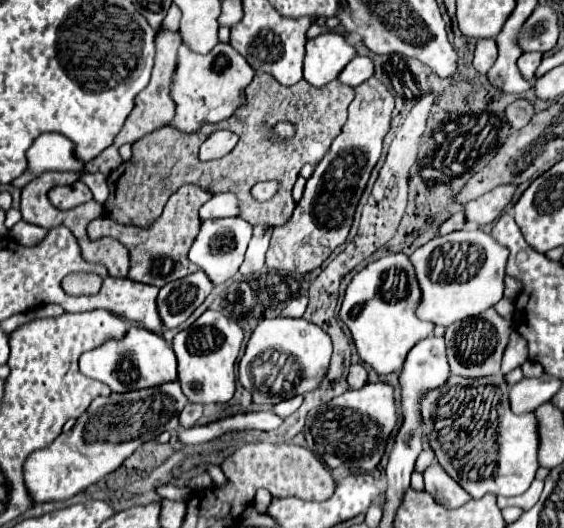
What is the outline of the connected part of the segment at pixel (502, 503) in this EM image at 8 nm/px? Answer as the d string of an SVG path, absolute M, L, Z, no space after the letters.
M534 479L534 483L530 485L530 489L528 489L526 493L522 493L522 495L518 495L518 497L498 497L498 507L504 509L504 507L510 507L510 505L516 505L516 507L520 507L522 511L528 511L528 509L532 509L534 503L538 501L538 497L540 497L540 493L542 493L542 487L544 487L544 483L538 481L538 479Z

